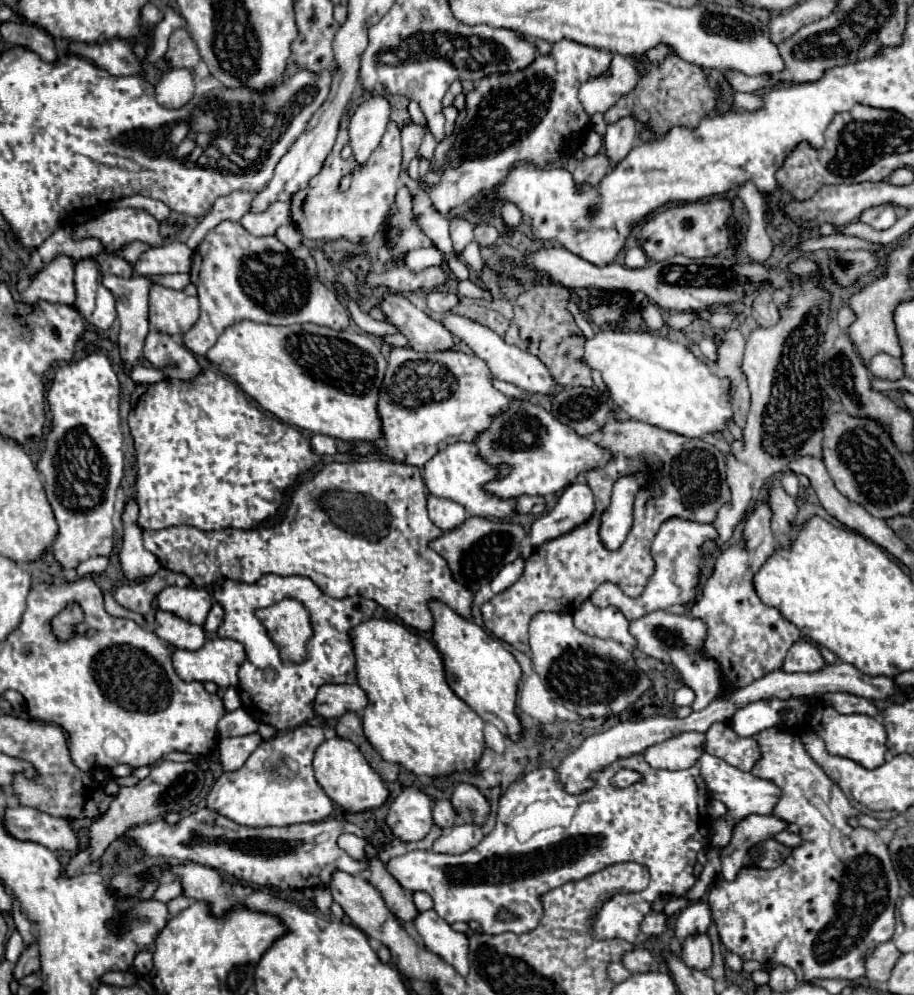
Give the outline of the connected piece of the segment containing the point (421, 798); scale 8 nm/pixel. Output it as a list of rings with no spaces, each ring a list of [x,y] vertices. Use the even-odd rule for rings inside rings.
[[[404,788],[390,804],[386,824],[390,826],[392,834],[404,842],[422,840],[434,824],[432,800],[418,788]]]

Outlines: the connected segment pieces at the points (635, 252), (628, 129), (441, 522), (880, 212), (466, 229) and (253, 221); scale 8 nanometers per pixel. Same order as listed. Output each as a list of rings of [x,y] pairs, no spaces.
[[[641,247],[630,248],[625,255],[625,265],[629,268],[642,268],[647,262],[647,257]]]
[[[626,116],[614,124],[608,124],[604,134],[604,148],[610,162],[616,166],[634,146],[636,142],[636,120]]]
[[[428,496],[428,516],[444,532],[454,530],[466,520],[466,512],[460,504],[438,496]]]
[[[882,204],[882,206],[876,206],[876,208],[864,210],[862,216],[860,216],[860,220],[866,222],[866,224],[870,224],[870,226],[876,228],[876,230],[886,230],[886,228],[890,228],[890,226],[896,222],[894,206]]]
[[[464,218],[450,220],[450,236],[454,242],[454,250],[460,254],[474,240],[474,226]]]
[[[274,202],[262,214],[244,214],[240,222],[254,236],[270,236],[278,226],[290,224],[290,206],[286,202]]]

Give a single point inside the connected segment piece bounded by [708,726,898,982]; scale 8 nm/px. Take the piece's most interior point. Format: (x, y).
(821, 913)

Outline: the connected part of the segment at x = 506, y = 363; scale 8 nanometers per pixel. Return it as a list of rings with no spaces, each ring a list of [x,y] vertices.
[[[448,314],[440,320],[458,340],[462,340],[464,344],[468,344],[472,348],[472,352],[484,360],[492,372],[494,378],[498,380],[506,380],[506,382],[512,382],[516,384],[518,388],[526,390],[526,392],[536,392],[536,394],[546,394],[546,396],[552,396],[556,392],[562,390],[562,386],[558,386],[554,382],[554,378],[550,376],[550,372],[546,370],[546,366],[532,354],[526,354],[524,350],[520,350],[518,346],[512,346],[512,344],[506,344],[502,336],[498,336],[494,330],[490,330],[488,326],[482,326],[480,322],[474,322],[470,318],[462,318],[460,314]]]

